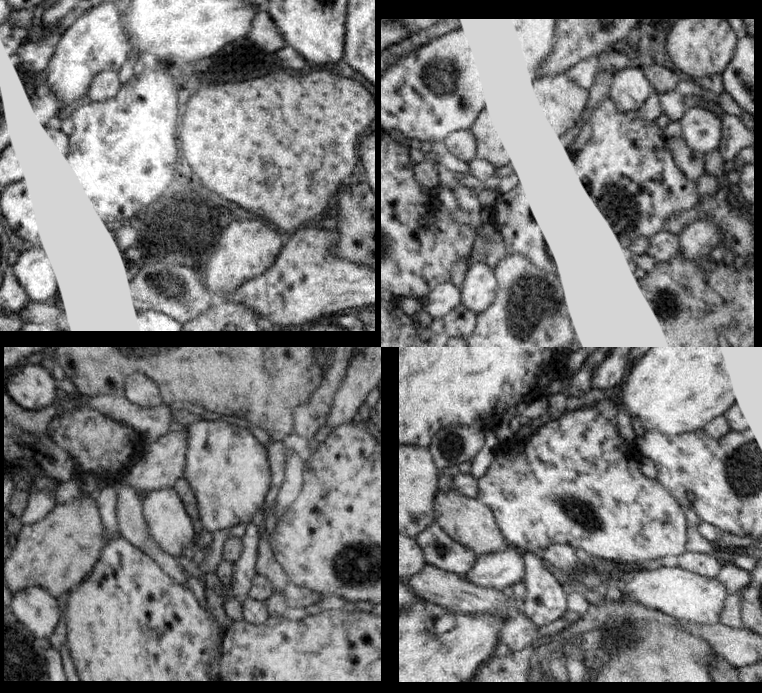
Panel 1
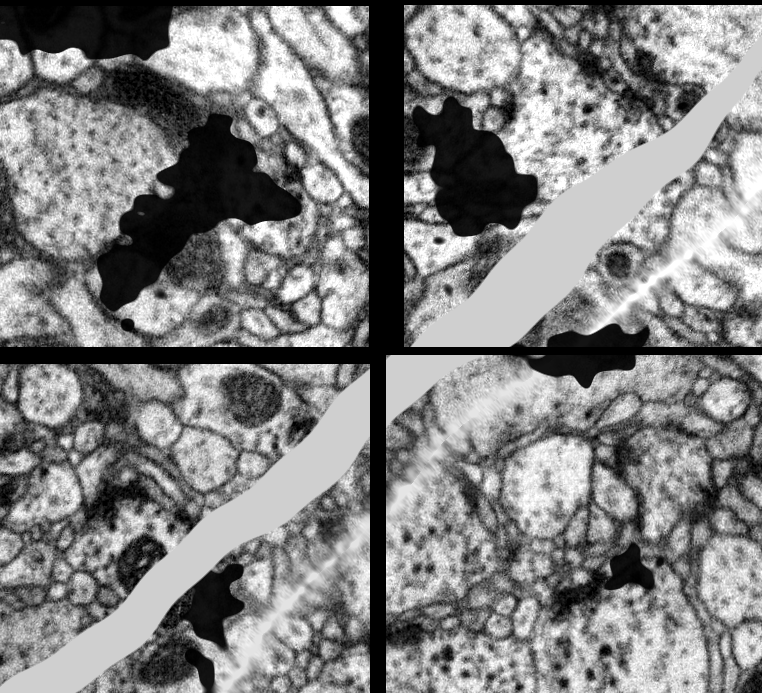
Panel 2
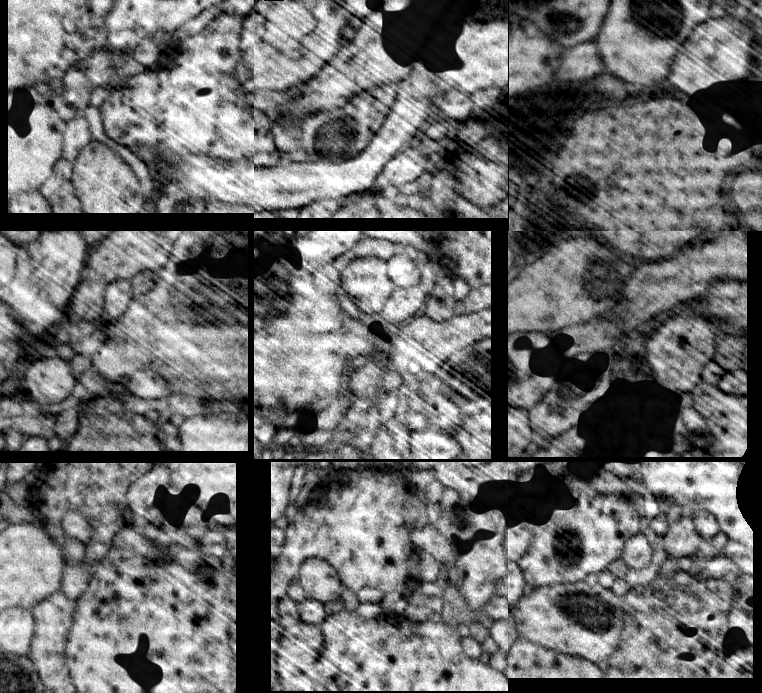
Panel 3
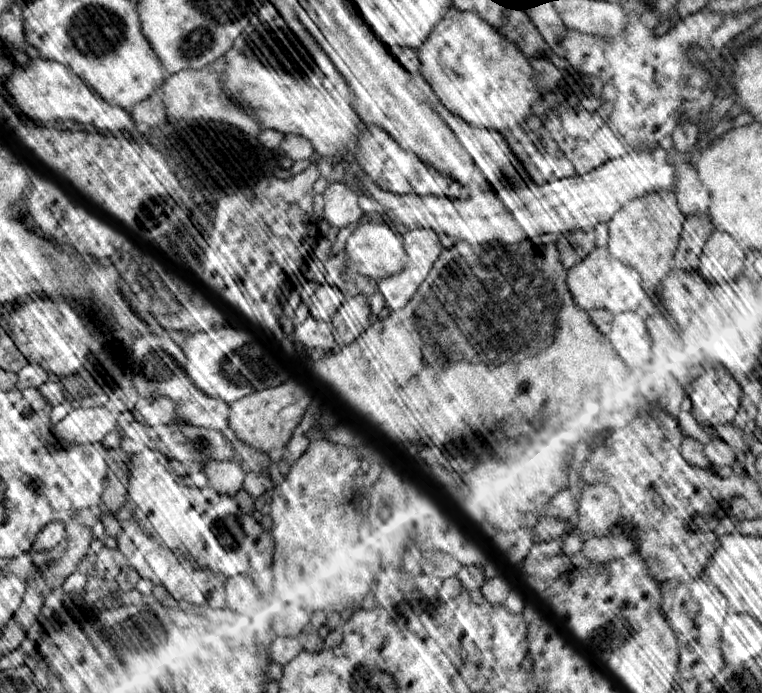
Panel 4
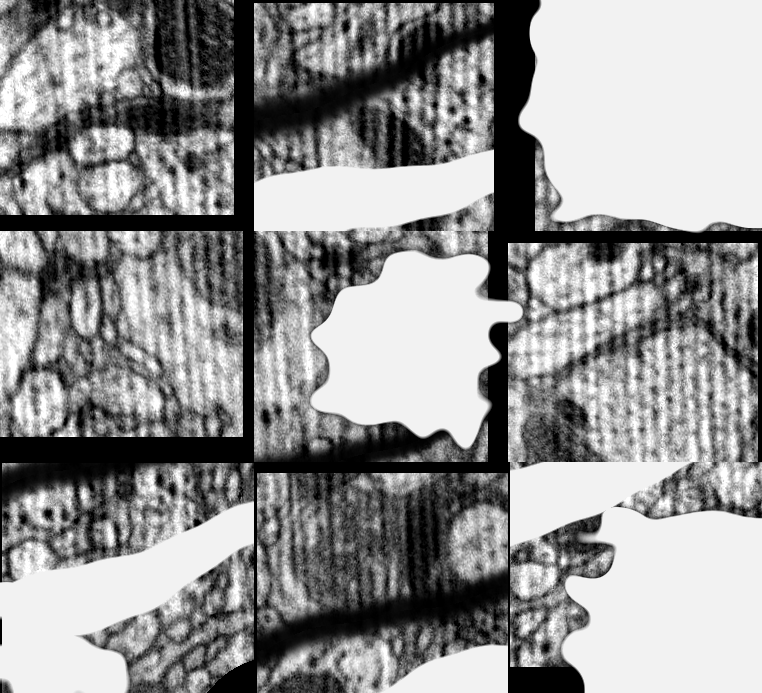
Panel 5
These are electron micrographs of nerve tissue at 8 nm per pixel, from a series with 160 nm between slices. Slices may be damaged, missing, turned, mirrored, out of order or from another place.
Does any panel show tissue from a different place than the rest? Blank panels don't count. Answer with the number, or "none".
none

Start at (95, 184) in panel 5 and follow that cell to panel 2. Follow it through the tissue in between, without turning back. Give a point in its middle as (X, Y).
(434, 248)

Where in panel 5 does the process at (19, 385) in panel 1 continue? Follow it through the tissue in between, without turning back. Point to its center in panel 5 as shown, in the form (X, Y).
(43, 401)

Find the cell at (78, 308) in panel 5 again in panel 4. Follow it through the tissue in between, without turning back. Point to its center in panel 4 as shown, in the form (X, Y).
(629, 333)

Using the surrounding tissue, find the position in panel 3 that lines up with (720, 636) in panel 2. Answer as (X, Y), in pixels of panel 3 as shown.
(56, 613)

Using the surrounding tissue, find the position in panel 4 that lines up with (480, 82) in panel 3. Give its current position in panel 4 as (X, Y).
(254, 117)

